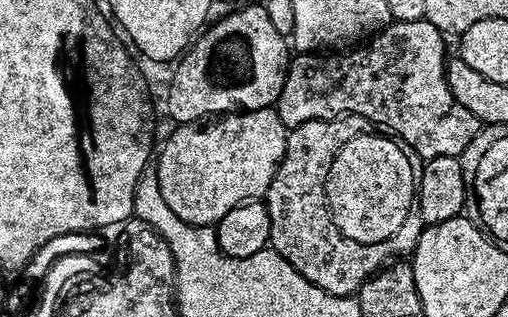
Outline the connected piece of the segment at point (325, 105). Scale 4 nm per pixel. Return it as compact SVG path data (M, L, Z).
M423 18L419 21L403 21L402 23L390 23L389 26L381 28L366 42L364 45L358 46L356 49L346 50L343 53L297 53L289 60L289 66L285 69L285 80L283 81L283 89L279 93L275 110L279 118L283 121L283 125L287 129L292 129L303 125L307 121L315 121L316 119L340 119L346 115L358 115L364 119L370 119L371 122L380 125L382 128L388 129L392 134L401 138L407 145L411 145L411 149L415 149L415 153L423 161L434 159L435 157L451 157L452 155L461 156L467 149L467 145L471 145L473 138L478 135L482 129L482 122L475 117L475 113L467 113L467 109L463 109L463 105L459 105L459 101L455 101L455 97L451 93L451 89L447 85L447 77L445 76L445 65L447 62L447 54L445 55L446 36L431 23L431 21Z

